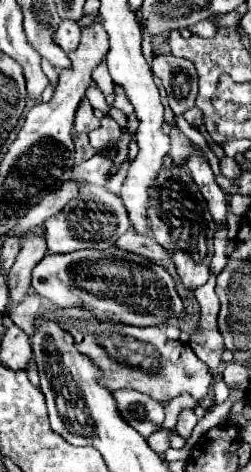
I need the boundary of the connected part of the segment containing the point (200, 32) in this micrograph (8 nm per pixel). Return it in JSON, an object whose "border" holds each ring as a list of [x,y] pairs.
{"border":[[[204,20],[204,22],[200,22],[200,24],[194,24],[194,26],[190,28],[190,32],[196,34],[196,36],[200,36],[200,38],[212,38],[212,36],[216,34],[216,26],[214,26],[210,20]]]}

